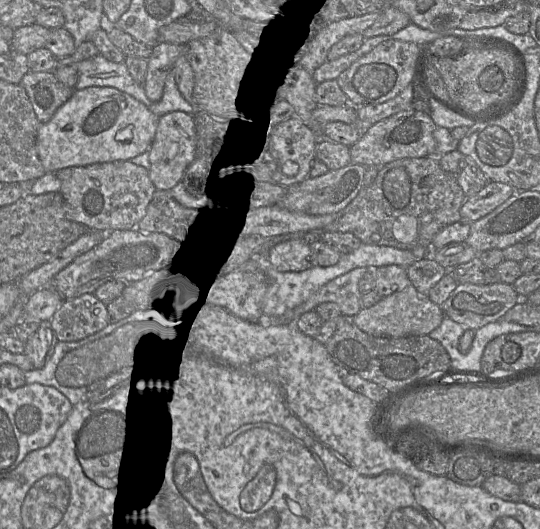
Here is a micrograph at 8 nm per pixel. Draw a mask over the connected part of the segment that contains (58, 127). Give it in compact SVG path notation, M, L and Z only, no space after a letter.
M87 87L74 90L71 97L57 109L48 122L40 123L36 140L38 156L46 172L52 173L67 167L130 160L149 150L158 119L146 105L117 88Z

